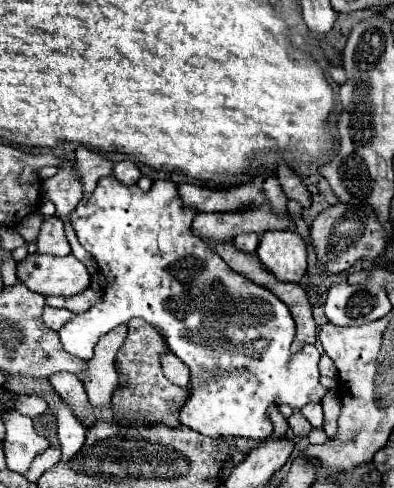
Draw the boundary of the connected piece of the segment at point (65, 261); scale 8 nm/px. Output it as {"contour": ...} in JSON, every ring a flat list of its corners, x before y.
{"contour":[[29,254,17,266,17,278,31,290,49,296,73,296,89,288,87,268,73,256]]}

